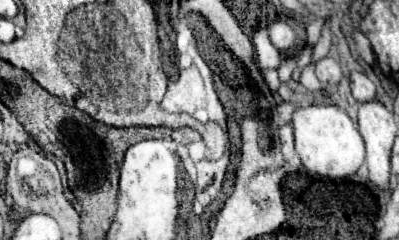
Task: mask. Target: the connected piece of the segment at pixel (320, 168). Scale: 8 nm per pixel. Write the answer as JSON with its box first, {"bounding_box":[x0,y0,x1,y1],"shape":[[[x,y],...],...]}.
{"bounding_box":[292,104,364,178],"shape":[[[316,104],[308,108],[300,108],[292,116],[296,152],[309,174],[315,177],[346,178],[358,172],[364,162],[364,140],[358,132],[358,126],[348,118],[344,110],[332,104]]]}

